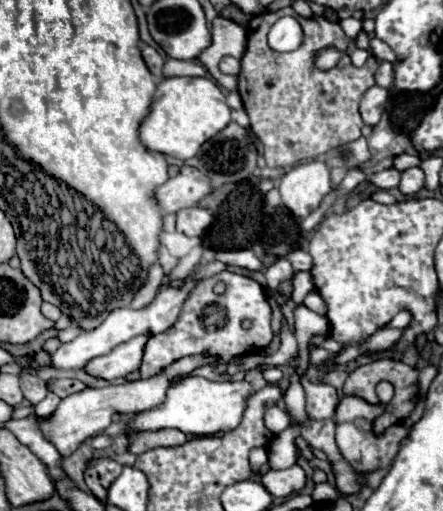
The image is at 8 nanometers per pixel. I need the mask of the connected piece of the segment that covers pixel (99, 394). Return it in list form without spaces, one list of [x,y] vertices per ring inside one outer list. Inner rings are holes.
[[[188,356],[182,358],[178,362],[174,362],[172,366],[164,368],[158,376],[152,376],[148,380],[136,380],[136,382],[126,382],[122,386],[108,386],[108,388],[86,388],[82,392],[70,394],[66,398],[60,400],[58,408],[48,416],[48,418],[36,418],[40,432],[44,434],[44,438],[48,438],[48,442],[52,442],[56,446],[56,450],[62,456],[70,456],[80,442],[84,442],[90,436],[100,434],[104,428],[110,426],[110,418],[114,412],[128,412],[128,414],[136,414],[142,410],[150,410],[154,406],[160,406],[164,402],[166,390],[172,382],[176,382],[180,376],[192,372],[194,368],[202,366],[202,364],[212,364],[216,358],[208,356]]]

